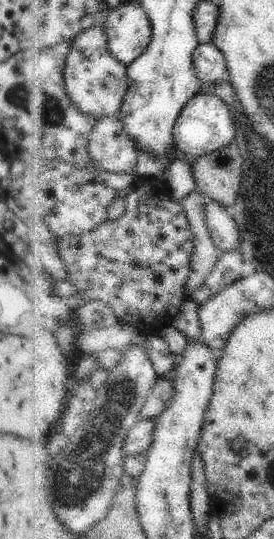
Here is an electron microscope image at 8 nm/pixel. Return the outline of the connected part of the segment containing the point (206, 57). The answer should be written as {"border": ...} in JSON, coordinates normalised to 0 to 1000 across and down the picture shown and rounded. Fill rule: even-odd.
{"border":[[[781,78],[737,80],[712,102],[719,139],[766,158],[836,147],[836,115],[825,98]]]}

